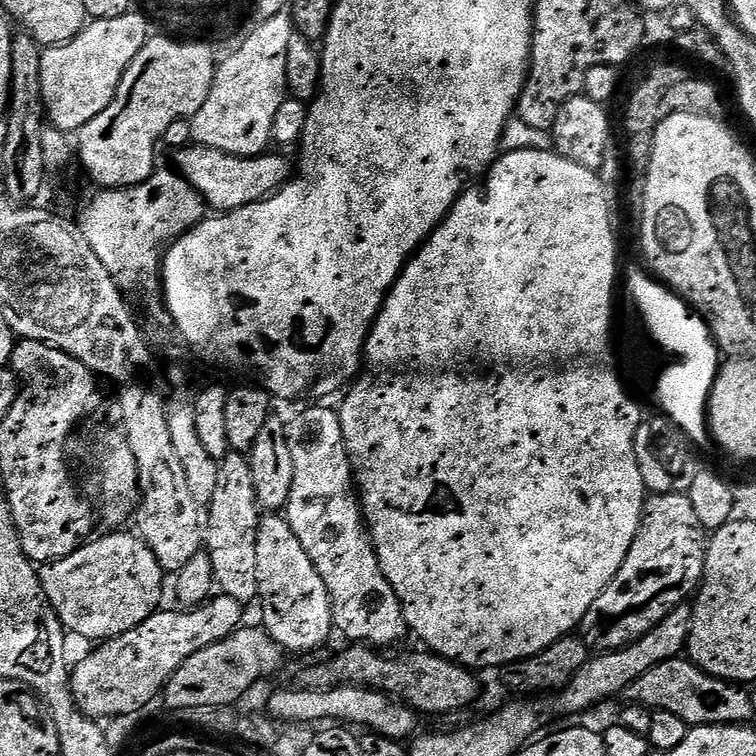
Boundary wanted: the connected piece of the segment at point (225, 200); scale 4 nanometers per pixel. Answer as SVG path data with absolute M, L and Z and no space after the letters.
M197 142L180 149L182 150L177 154L174 164L175 171L188 180L192 189L199 192L211 207L213 204L220 214L237 212L240 208L267 200L284 188L294 176L294 164L292 168L291 162L284 156L263 154L252 159L248 156L235 156Z

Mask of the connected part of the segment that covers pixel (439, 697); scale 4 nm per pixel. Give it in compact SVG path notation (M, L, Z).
M356 642L345 650L341 656L328 660L325 664L308 664L296 672L295 683L301 688L339 688L342 684L358 684L370 688L378 688L389 696L395 696L416 709L419 713L424 712L456 712L467 704L476 700L480 692L480 684L476 681L477 673L469 670L465 665L458 664L454 660L447 660L445 656L437 656L431 650L424 652L396 652L393 656L383 656L383 651L366 643Z

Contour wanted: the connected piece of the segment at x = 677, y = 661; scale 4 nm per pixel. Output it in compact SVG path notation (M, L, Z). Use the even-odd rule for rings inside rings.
M675 658L664 661L654 666L640 678L628 686L626 696L629 701L641 706L647 705L649 709L678 714L689 726L697 724L743 724L751 721L752 700L748 697L747 687L730 680L720 680L717 676L711 676L709 672L703 672L687 658Z

